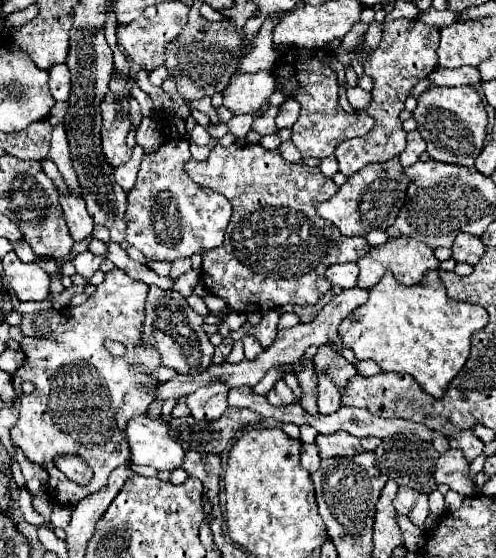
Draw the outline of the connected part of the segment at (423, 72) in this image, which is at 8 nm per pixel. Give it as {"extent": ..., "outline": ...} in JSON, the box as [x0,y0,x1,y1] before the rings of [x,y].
{"extent":[335,19,439,175],"outline":[[[395,19],[387,23],[383,29],[383,39],[377,47],[377,59],[365,59],[365,73],[373,79],[373,101],[367,107],[367,113],[375,119],[373,131],[355,141],[343,141],[335,149],[335,157],[339,161],[339,171],[343,175],[355,175],[367,163],[383,163],[391,157],[397,157],[405,149],[405,131],[399,121],[399,113],[403,111],[403,101],[409,91],[417,85],[419,79],[427,77],[427,73],[437,65],[437,45],[439,45],[439,27],[431,27],[419,19]]]}

